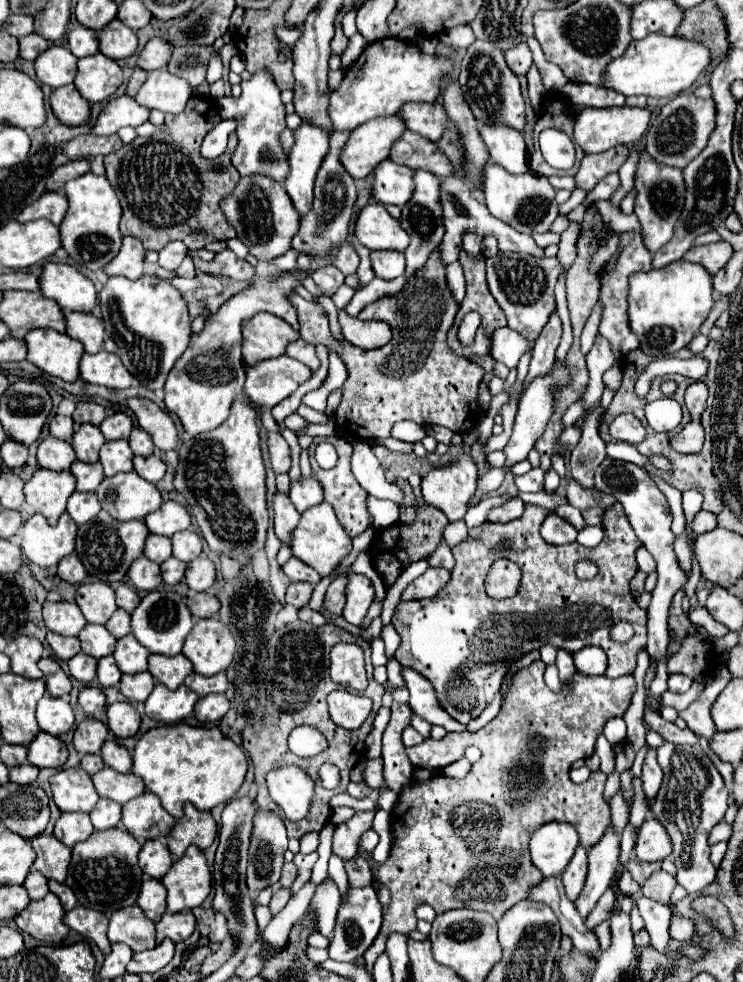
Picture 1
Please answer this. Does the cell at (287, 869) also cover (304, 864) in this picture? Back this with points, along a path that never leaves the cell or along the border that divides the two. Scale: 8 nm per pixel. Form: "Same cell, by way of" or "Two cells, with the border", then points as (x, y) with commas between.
Two cells, with the border (289, 889), (291, 885), (294, 883), (295, 879), (297, 878), (297, 866), (295, 866), (293, 862)

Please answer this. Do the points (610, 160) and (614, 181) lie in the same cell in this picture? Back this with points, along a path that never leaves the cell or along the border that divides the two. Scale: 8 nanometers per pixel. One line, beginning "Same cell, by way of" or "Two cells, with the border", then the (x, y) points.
Two cells, with the border (586, 194), (590, 193), (596, 187), (596, 184), (606, 176), (619, 173)

